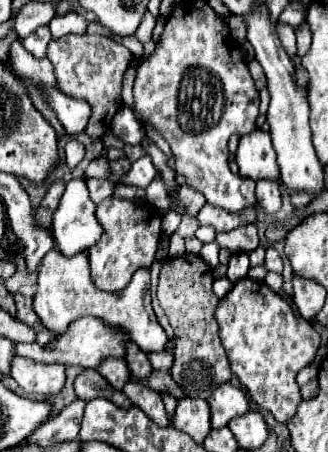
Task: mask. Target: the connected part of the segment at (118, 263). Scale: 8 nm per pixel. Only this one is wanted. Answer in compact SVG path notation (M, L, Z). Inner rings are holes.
M108 198L98 204L98 220L102 222L102 238L88 250L92 266L92 282L104 292L124 290L138 268L148 268L154 262L160 238L160 216L152 206L136 206L122 198Z

